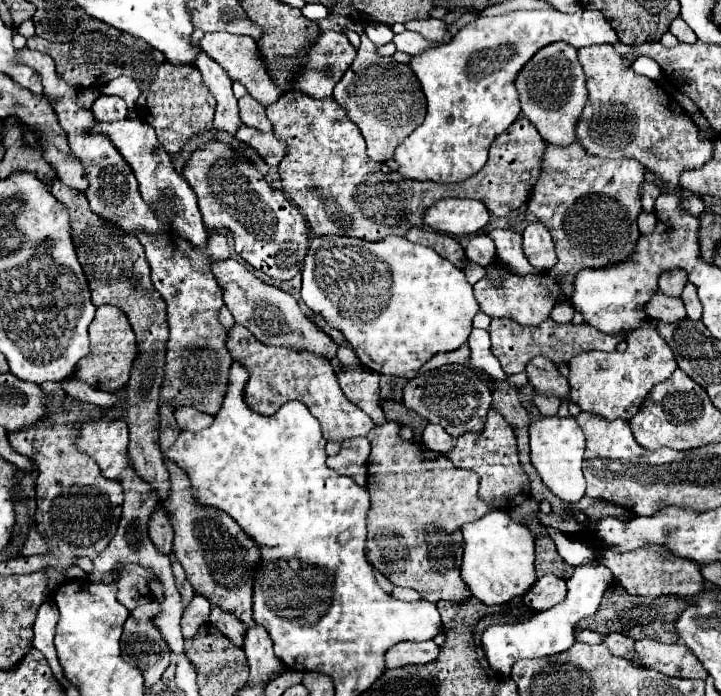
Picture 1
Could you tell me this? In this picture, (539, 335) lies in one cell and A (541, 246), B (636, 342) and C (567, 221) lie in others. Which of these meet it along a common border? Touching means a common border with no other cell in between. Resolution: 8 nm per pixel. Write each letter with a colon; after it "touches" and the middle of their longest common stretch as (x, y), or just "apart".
A: apart
B: touches (591, 350)
C: touches (519, 323)

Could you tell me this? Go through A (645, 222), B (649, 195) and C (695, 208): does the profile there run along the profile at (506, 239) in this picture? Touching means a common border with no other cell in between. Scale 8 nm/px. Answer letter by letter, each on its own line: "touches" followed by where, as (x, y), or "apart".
A: apart
B: apart
C: apart

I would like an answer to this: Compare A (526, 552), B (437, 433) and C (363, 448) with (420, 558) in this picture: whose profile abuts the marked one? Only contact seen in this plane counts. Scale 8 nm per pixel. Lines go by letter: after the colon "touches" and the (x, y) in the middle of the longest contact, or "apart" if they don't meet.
A: touches (463, 549)
B: touches (431, 449)
C: touches (366, 460)

